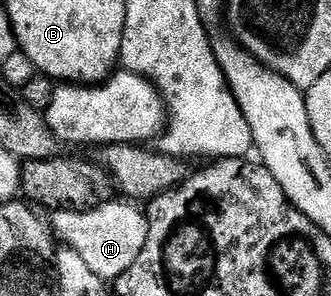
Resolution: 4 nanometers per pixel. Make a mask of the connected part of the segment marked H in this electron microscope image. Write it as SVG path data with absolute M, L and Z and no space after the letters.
M120 201L104 202L94 210L55 210L51 214L52 233L58 239L61 237L68 249L79 252L95 276L106 280L115 280L127 272L131 264L135 264L139 252L143 252L143 244L147 244L149 220L146 211L132 201Z

